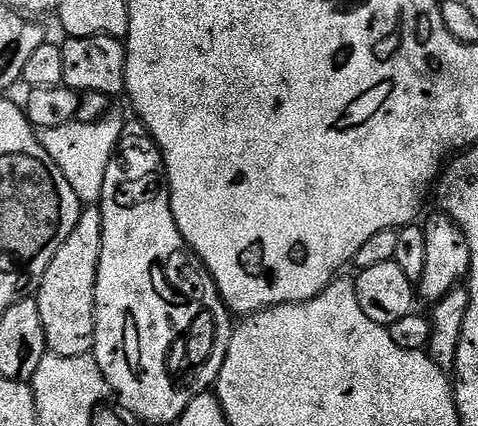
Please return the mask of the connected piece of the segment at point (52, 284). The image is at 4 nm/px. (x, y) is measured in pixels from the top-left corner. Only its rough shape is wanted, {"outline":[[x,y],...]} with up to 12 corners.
{"outline":[[88,205],[34,298],[47,350],[87,355],[96,331],[100,208]]}

